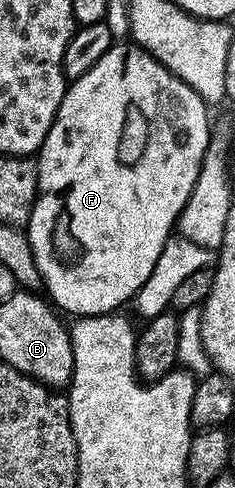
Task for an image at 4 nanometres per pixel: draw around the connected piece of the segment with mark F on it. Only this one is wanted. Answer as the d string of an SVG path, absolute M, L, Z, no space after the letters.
M114 44L82 77L75 79L65 89L64 99L58 108L56 118L52 121L50 132L46 140L40 145L38 151L38 188L40 193L36 196L36 203L26 227L28 245L34 252L34 260L38 264L38 272L44 281L44 290L47 297L65 315L87 316L90 314L111 314L121 309L123 302L131 303L139 289L146 284L163 246L173 237L174 227L177 225L187 198L198 180L199 170L202 168L203 156L206 154L208 135L210 129L209 107L204 99L194 92L194 88L187 86L178 75L170 73L159 60L153 58L147 50L135 44Z

